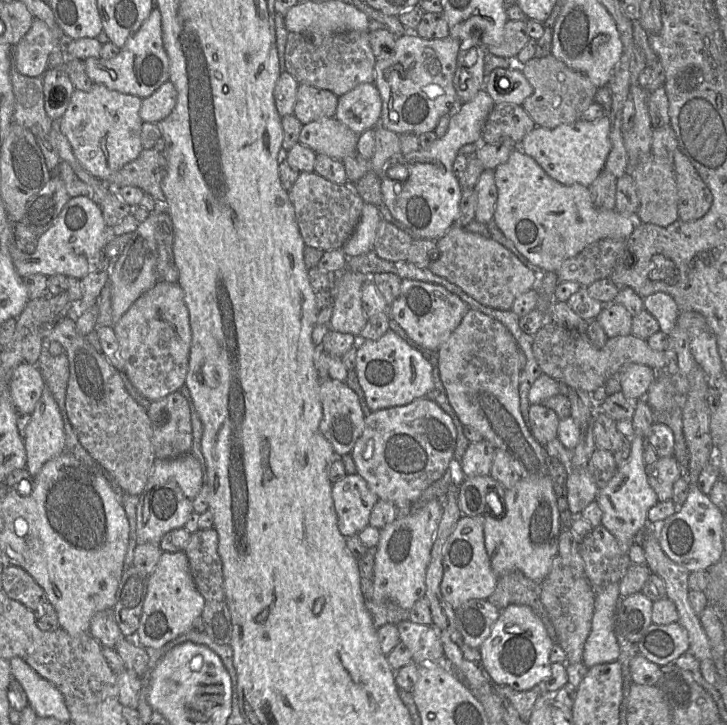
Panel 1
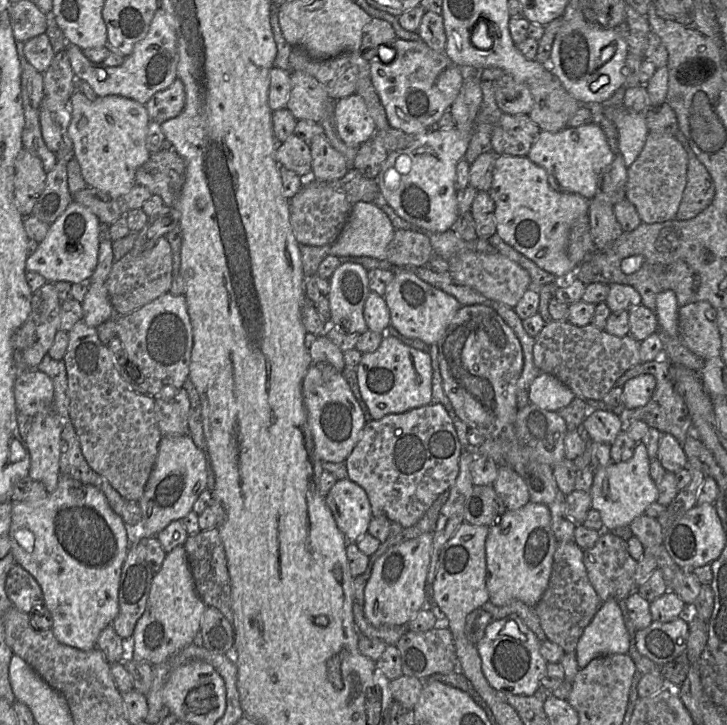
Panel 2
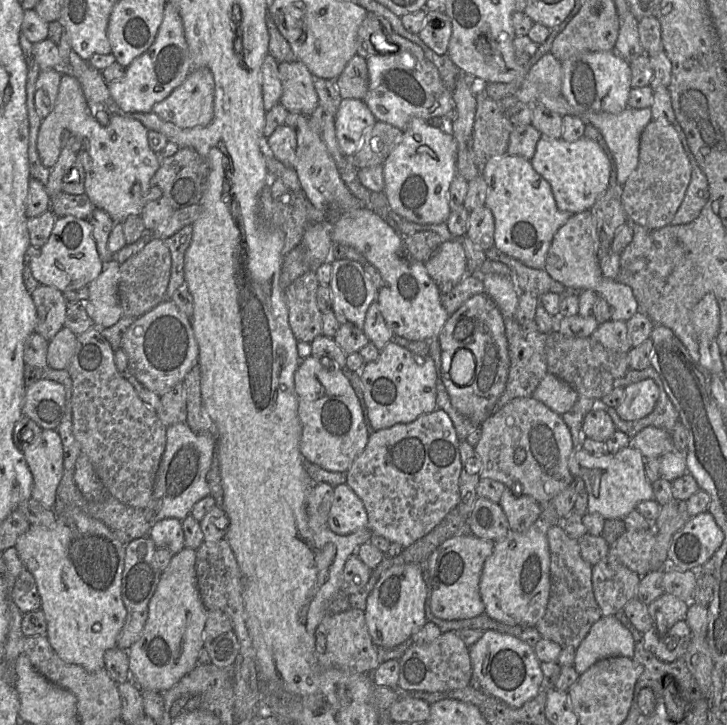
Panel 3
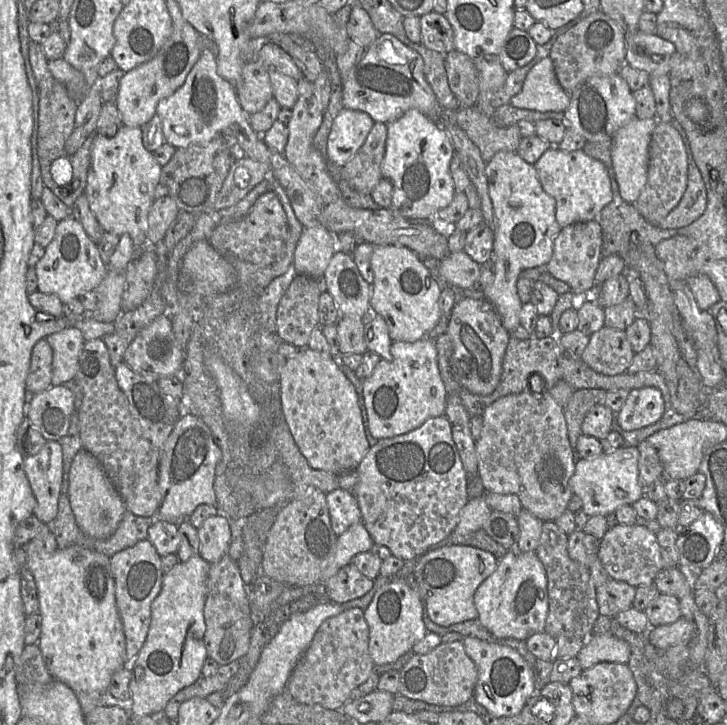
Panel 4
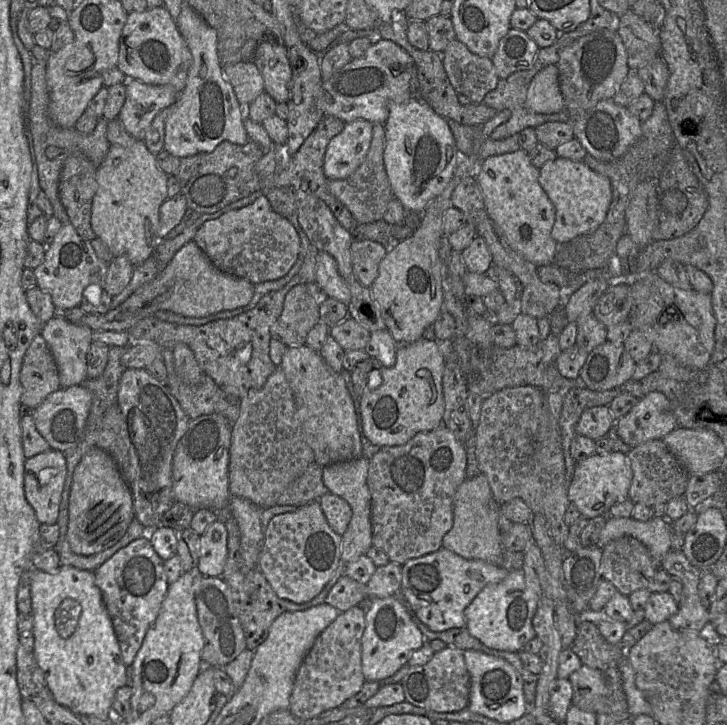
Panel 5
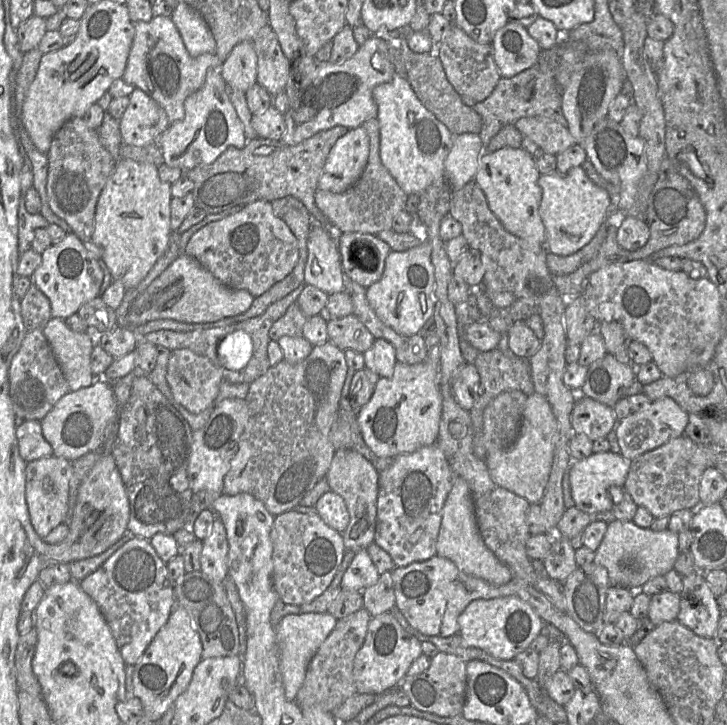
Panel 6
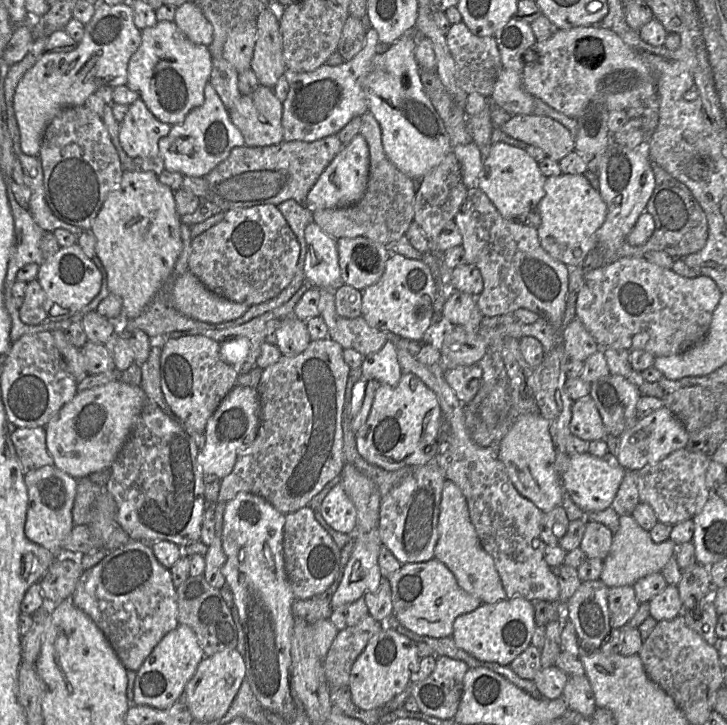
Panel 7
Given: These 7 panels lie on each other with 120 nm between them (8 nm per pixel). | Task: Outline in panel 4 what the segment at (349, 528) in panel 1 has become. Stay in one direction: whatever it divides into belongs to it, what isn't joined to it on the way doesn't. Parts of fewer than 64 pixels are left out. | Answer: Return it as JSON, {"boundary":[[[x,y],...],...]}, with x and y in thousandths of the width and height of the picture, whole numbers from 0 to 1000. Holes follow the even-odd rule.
{"boundary":[[[465,673],[450,680],[448,688],[455,726],[464,739],[483,724],[498,719],[498,708],[484,677]]]}

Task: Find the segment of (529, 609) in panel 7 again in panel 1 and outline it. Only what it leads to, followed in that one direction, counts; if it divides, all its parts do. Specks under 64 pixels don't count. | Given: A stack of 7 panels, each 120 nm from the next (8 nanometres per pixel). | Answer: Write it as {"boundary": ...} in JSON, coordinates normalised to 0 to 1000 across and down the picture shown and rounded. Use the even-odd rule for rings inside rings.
{"boundary":[[[755,657],[719,658],[704,673],[695,674],[693,703],[688,714],[670,706],[666,712],[666,749],[675,783],[688,797],[706,788],[717,789],[729,800],[744,804],[755,792],[762,770],[768,766],[770,706]]]}

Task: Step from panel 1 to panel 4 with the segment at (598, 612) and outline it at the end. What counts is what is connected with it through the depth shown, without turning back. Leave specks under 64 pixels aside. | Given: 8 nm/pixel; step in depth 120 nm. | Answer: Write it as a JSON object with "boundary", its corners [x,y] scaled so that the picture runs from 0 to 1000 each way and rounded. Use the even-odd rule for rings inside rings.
{"boundary":[[[838,873],[813,874],[794,903],[802,924],[827,913],[862,916],[867,908],[865,888]]]}

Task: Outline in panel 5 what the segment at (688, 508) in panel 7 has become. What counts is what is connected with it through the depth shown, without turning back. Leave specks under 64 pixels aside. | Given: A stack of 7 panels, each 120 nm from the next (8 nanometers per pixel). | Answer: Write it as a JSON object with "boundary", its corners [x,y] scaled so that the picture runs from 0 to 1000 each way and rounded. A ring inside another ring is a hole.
{"boundary":[[[911,607],[890,608],[869,618],[862,628],[871,652],[864,688],[872,695],[883,694],[900,699],[905,695],[917,695],[926,687],[941,684],[948,654]]]}

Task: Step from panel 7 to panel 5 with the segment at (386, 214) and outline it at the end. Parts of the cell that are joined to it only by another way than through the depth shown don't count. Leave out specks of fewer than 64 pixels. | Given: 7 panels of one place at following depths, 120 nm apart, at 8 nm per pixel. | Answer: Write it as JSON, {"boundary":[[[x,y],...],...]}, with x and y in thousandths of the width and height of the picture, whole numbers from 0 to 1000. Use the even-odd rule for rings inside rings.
{"boundary":[[[524,170],[512,171],[510,199],[498,226],[479,246],[451,251],[457,269],[479,287],[491,309],[525,303],[534,281],[542,273],[528,228],[530,175]]]}

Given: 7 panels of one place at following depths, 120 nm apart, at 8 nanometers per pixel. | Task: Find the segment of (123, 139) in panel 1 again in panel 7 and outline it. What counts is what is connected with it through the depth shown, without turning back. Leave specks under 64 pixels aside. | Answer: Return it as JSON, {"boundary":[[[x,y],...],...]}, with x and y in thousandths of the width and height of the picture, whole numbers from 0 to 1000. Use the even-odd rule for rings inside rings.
{"boundary":[[[193,233],[169,237],[165,252],[149,268],[124,316],[131,328],[132,354],[146,372],[150,404],[168,414],[165,436],[190,437],[232,385],[250,343],[249,309],[239,263],[223,254],[213,239]]]}

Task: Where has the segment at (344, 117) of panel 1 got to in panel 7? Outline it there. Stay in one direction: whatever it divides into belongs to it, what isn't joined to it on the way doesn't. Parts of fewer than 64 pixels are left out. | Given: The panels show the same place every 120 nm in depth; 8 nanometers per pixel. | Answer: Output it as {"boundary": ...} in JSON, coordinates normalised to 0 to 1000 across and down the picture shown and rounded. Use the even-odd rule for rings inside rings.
{"boundary":[[[498,185],[490,186],[446,233],[421,273],[421,284],[432,288],[455,288],[483,284],[501,269],[508,246],[508,203]]]}

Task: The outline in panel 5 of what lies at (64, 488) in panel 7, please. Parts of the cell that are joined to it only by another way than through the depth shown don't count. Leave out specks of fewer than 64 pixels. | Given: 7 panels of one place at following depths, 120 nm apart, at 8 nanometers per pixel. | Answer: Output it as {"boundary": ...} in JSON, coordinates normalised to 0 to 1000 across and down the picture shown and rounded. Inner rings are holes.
{"boundary":[[[67,619],[34,634],[34,686],[55,723],[78,720],[91,655],[91,630],[84,622]]]}

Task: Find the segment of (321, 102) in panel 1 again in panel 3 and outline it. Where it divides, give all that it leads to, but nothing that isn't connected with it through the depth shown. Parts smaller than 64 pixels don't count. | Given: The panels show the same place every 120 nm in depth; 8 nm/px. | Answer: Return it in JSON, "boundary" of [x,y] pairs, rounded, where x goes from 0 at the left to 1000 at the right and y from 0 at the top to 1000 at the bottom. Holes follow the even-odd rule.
{"boundary":[[[411,83],[384,87],[382,98],[388,114],[385,143],[398,154],[428,160],[439,145],[432,105]]]}

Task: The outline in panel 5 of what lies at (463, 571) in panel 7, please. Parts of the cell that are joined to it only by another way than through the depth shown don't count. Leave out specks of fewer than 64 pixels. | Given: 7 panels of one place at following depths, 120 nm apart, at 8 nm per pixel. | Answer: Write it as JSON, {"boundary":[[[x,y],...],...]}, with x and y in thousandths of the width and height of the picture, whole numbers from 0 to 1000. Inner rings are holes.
{"boundary":[[[660,652],[649,661],[640,661],[623,687],[623,726],[611,739],[608,754],[646,772],[664,772],[689,781],[695,754],[685,728],[688,698],[678,686],[669,657]]]}

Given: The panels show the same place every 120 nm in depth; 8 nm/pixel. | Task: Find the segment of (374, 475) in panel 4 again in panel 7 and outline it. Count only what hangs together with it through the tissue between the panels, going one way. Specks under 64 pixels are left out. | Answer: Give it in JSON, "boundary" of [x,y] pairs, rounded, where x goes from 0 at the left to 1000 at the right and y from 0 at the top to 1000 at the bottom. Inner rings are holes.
{"boundary":[[[598,636],[574,643],[534,681],[525,684],[520,732],[530,752],[556,779],[585,775],[597,770],[602,746],[602,713],[608,674],[613,662]]]}

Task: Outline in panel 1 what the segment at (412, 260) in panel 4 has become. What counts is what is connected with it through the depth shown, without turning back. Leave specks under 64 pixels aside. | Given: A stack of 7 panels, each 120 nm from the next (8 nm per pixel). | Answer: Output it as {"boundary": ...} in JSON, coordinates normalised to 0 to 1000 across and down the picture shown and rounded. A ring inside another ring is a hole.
{"boundary":[[[501,280],[497,301],[486,323],[470,339],[477,354],[492,353],[513,346],[519,316],[525,298],[519,284]],[[553,385],[550,406],[536,422],[536,437],[571,473],[602,486],[645,428],[646,423],[640,417],[607,393]]]}

